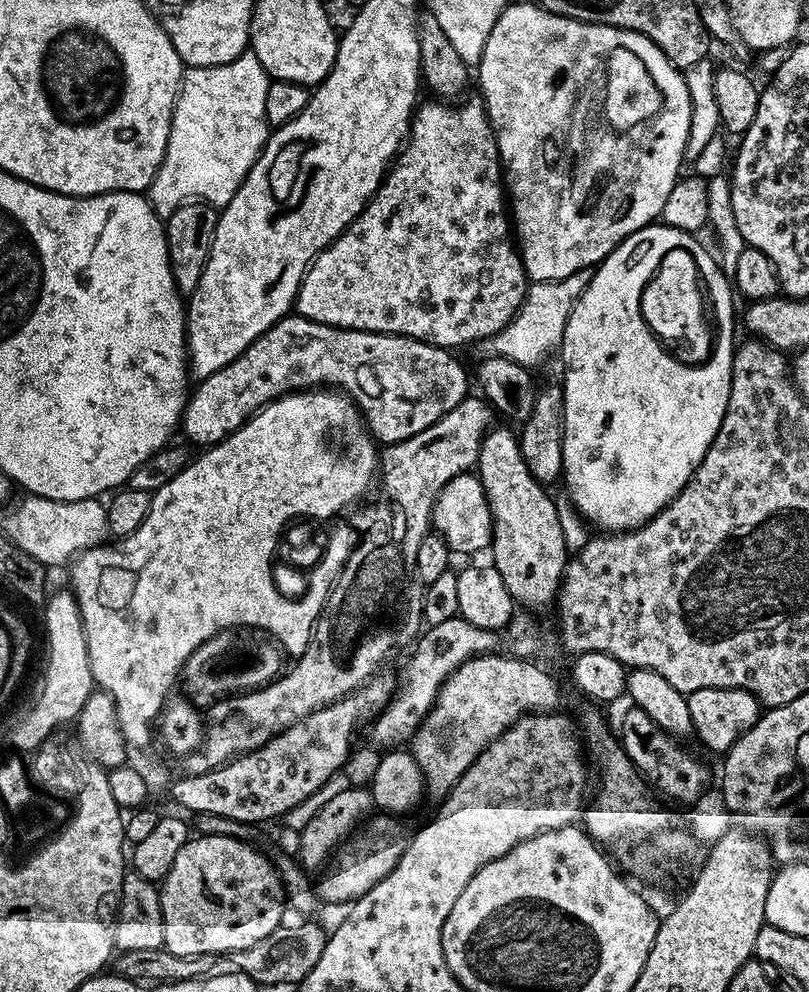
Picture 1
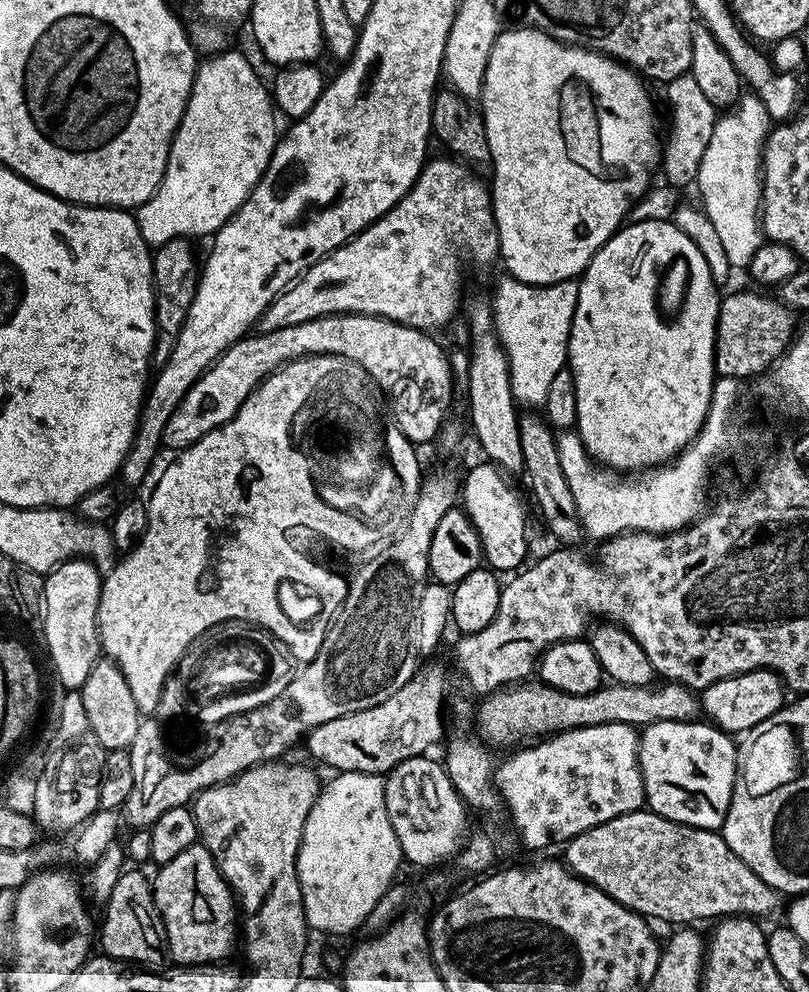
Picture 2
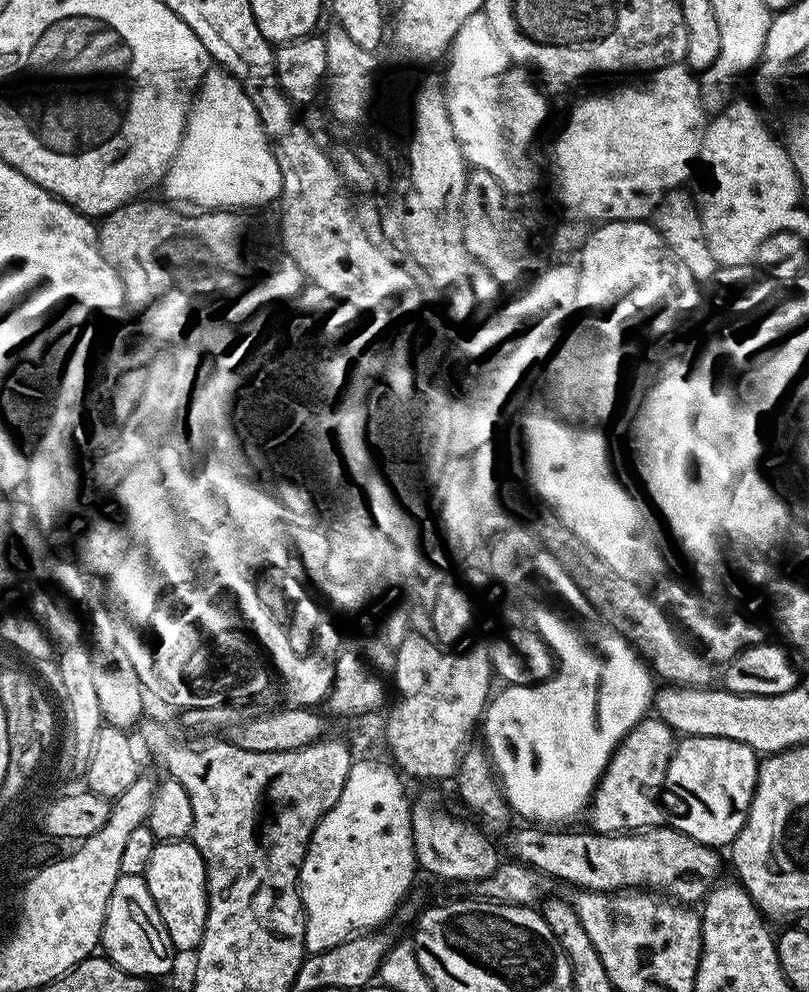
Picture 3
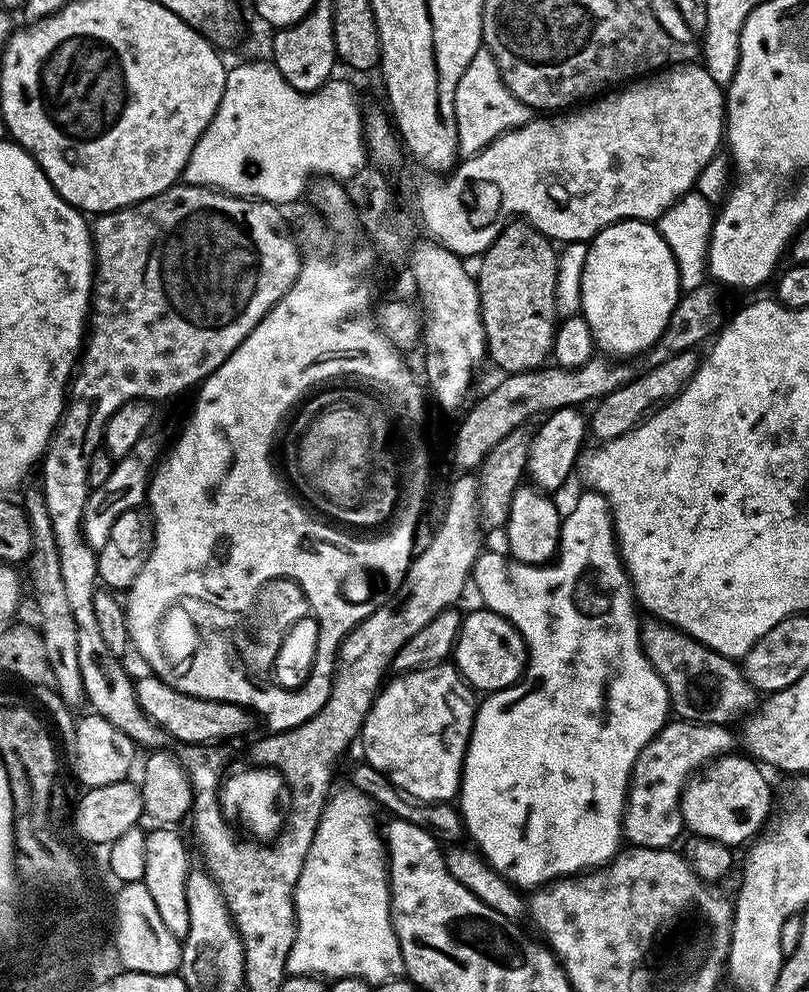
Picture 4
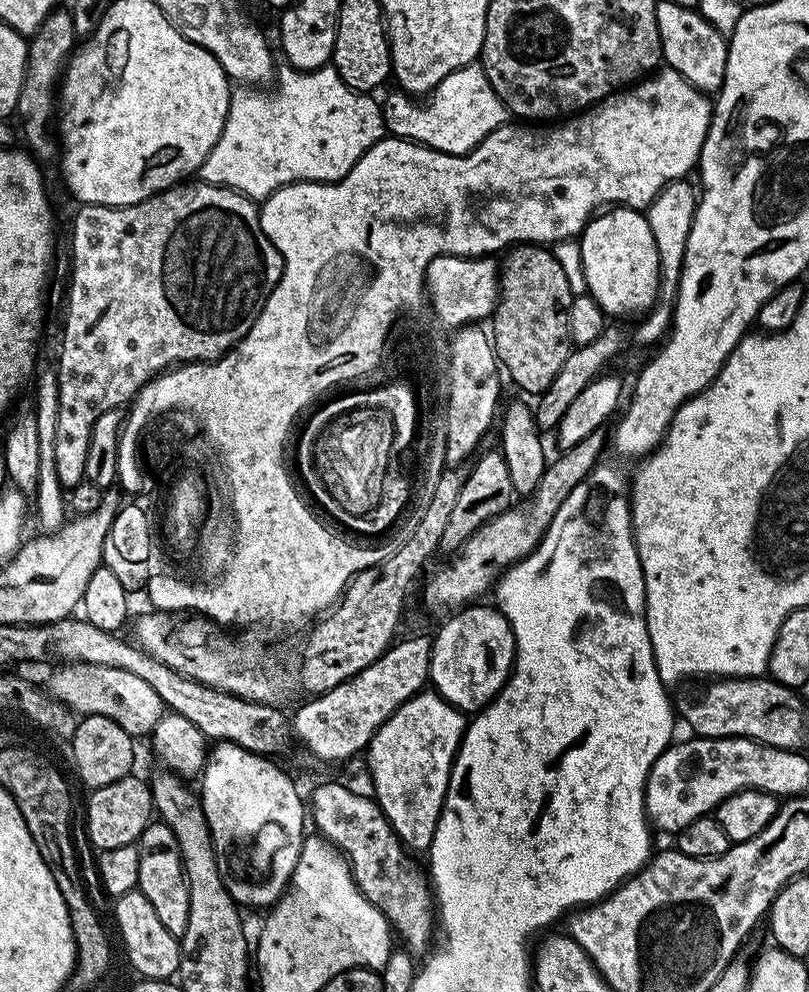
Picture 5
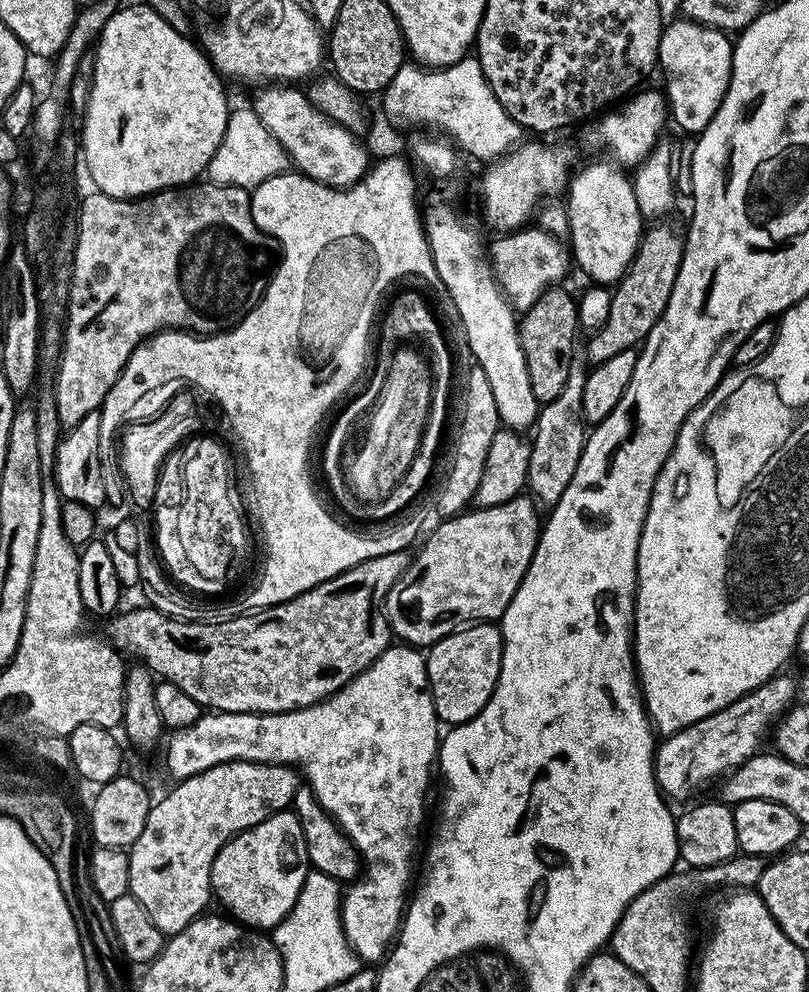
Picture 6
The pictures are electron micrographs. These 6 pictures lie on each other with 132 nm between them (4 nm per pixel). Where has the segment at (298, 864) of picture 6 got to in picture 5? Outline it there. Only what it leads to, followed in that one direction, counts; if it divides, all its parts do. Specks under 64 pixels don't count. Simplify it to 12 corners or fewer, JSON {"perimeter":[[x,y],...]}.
{"perimeter":[[219,741],[200,805],[232,899],[268,908],[308,810],[271,757]]}

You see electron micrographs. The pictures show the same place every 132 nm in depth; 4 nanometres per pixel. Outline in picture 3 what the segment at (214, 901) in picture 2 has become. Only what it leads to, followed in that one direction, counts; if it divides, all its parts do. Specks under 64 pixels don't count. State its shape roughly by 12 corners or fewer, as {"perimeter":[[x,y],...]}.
{"perimeter":[[191,839],[157,843],[143,878],[173,949],[199,948],[208,879]]}

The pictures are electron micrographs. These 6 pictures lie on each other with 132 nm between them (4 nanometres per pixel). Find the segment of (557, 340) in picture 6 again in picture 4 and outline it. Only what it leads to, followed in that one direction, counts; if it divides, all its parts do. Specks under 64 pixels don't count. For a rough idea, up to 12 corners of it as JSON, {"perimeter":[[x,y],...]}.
{"perimeter":[[505,223],[475,273],[486,356],[549,363],[558,248]]}

